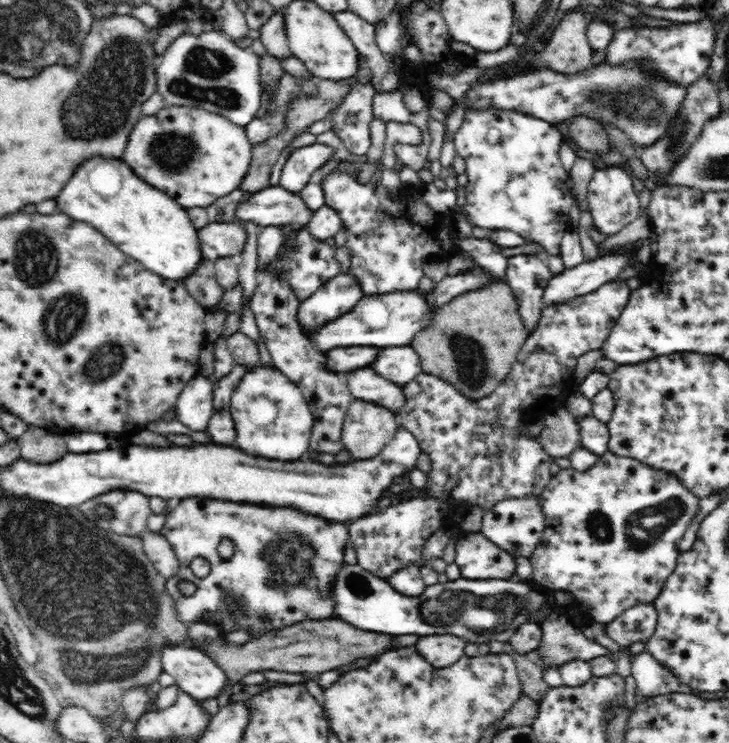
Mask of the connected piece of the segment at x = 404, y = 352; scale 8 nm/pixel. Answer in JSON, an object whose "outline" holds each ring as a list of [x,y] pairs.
{"outline":[[[410,345],[378,349],[376,360],[370,366],[397,385],[408,384],[423,372],[420,357]]]}

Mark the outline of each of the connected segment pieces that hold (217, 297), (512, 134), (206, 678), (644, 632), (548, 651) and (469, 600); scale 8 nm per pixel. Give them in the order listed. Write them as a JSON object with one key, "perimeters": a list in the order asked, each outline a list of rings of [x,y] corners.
{"perimeters":[[[[207,259],[189,277],[185,278],[184,285],[198,304],[208,310],[212,310],[222,300],[225,293],[216,280],[212,262]]],[[[468,109],[464,121],[454,135],[455,152],[465,160],[467,176],[466,205],[468,221],[488,231],[511,230],[526,242],[538,242],[547,255],[560,255],[561,240],[568,228],[568,212],[572,208],[568,174],[561,163],[559,148],[564,137],[555,125],[518,110]]],[[[187,644],[166,646],[162,650],[163,672],[175,679],[175,684],[196,699],[214,699],[221,695],[227,683],[226,673],[209,656]]],[[[640,602],[625,610],[616,620],[605,624],[605,631],[620,647],[630,647],[634,642],[646,642],[656,630],[657,612],[648,602]]],[[[563,614],[548,616],[540,625],[543,637],[541,645],[537,648],[537,654],[543,656],[541,669],[552,667],[552,664],[560,667],[568,661],[576,659],[587,661],[612,654],[608,648],[586,639],[582,631],[572,625],[571,619]]],[[[347,565],[338,571],[333,586],[336,616],[362,631],[378,632],[394,637],[404,634],[432,636],[451,634],[468,643],[492,640],[506,642],[532,610],[544,604],[542,588],[537,584],[510,582],[510,579],[468,580],[460,576],[453,581],[426,586],[420,596],[404,596],[389,582],[373,575],[360,565]]]]}

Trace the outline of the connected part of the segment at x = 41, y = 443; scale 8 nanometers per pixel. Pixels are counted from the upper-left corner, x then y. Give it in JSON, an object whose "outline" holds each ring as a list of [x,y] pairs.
{"outline":[[[28,428],[16,439],[22,458],[37,464],[60,460],[67,452],[64,433],[43,428]]]}

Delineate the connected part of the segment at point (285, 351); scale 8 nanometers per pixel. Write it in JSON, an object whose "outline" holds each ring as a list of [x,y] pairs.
{"outline":[[[268,270],[258,279],[251,296],[250,307],[260,335],[270,350],[270,365],[285,374],[292,382],[300,384],[300,390],[308,400],[314,419],[310,448],[319,453],[333,453],[335,456],[341,450],[346,450],[341,439],[341,430],[353,395],[348,385],[338,378],[337,373],[325,366],[323,352],[314,349],[303,334],[298,318],[300,303],[301,300],[294,294],[289,283],[285,282],[284,278],[278,278],[276,270]]]}

